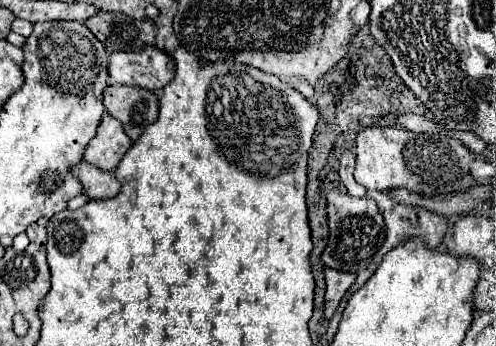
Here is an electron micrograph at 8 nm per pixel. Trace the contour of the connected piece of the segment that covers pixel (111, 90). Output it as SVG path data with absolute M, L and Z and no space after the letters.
M110 85L104 93L104 107L112 117L122 121L124 131L132 141L158 119L158 97L144 87Z

